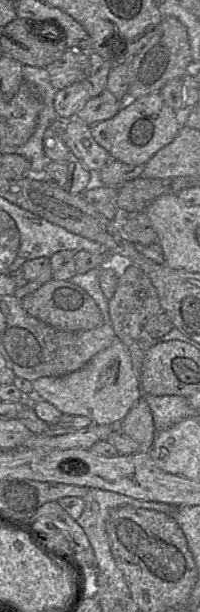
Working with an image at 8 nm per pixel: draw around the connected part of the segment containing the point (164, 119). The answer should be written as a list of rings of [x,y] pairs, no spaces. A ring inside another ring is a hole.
[[[160,93],[130,99],[111,118],[90,127],[95,141],[105,148],[113,160],[126,164],[144,165],[158,150],[171,143],[182,126]]]

